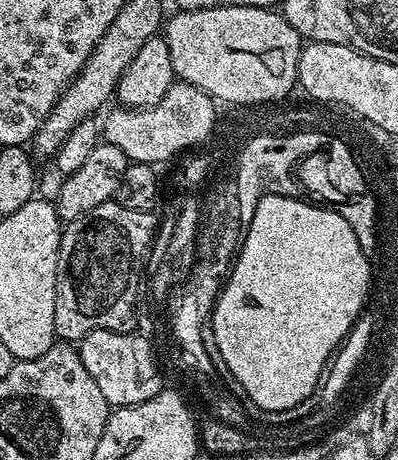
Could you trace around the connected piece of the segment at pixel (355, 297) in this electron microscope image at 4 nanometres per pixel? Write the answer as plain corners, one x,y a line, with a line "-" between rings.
267,194
263,196
255,209
254,220
251,221
244,233
246,233
245,244
242,245
241,251
239,247
239,254
236,256
233,269
217,298
216,306
211,311
211,327
213,325
213,341
211,339
211,343
224,370
226,372
229,370
237,378
238,385
242,387
240,390
245,395
252,393
253,399
257,399
257,403
265,403
265,407
289,407
289,403
297,403
297,399
301,399
301,395
305,395
305,391
309,391
309,387
313,387
313,379
317,379
317,367
322,367
321,359
329,352
331,341
336,341
339,332
345,331
347,317
352,317
353,310
361,304
363,260
355,249
353,235
347,234
346,227
337,227
337,219
329,216
326,208
300,203
293,195

